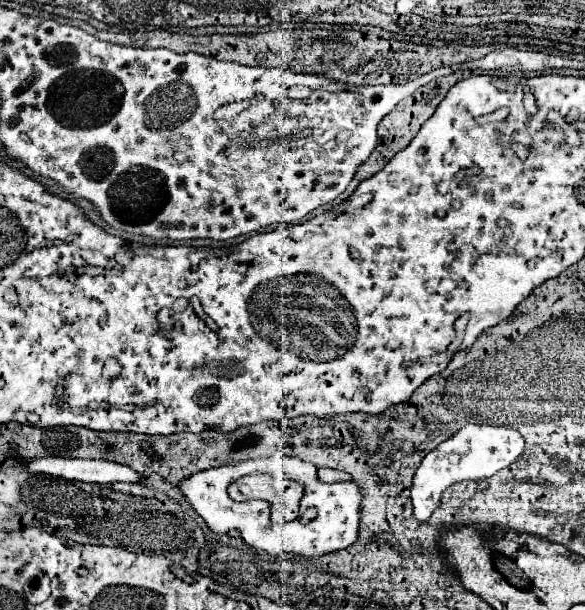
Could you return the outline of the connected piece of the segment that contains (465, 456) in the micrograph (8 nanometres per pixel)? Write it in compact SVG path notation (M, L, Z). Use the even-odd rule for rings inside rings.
M467 424L455 436L439 444L431 450L413 478L413 500L415 500L415 516L419 522L427 522L433 510L437 508L441 494L455 482L463 480L481 480L489 478L501 468L507 468L521 452L523 452L523 436L505 426L491 426L491 424Z

